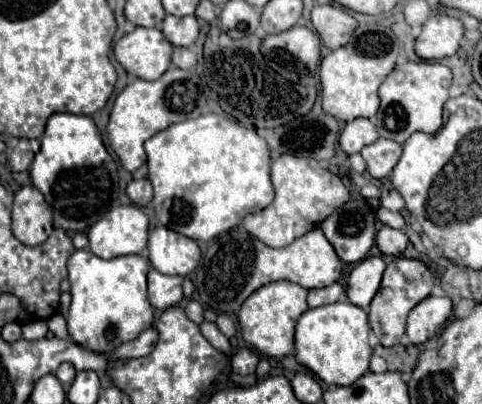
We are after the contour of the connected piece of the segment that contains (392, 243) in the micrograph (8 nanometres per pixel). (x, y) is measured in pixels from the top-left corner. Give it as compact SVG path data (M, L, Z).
M383 226L375 238L379 252L387 254L387 256L401 256L403 250L407 248L407 242L409 242L409 238L403 230L395 230L389 226Z

